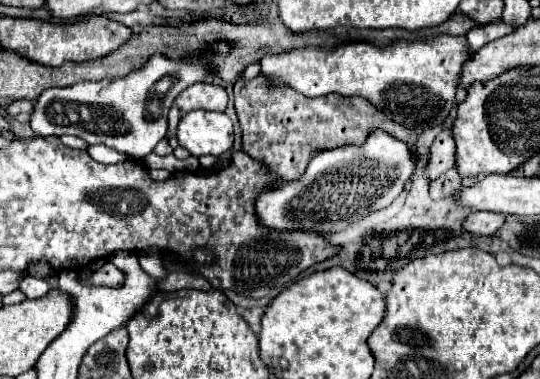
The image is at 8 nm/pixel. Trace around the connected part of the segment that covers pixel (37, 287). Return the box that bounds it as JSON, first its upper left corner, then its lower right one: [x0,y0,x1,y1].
[20,276,50,298]

